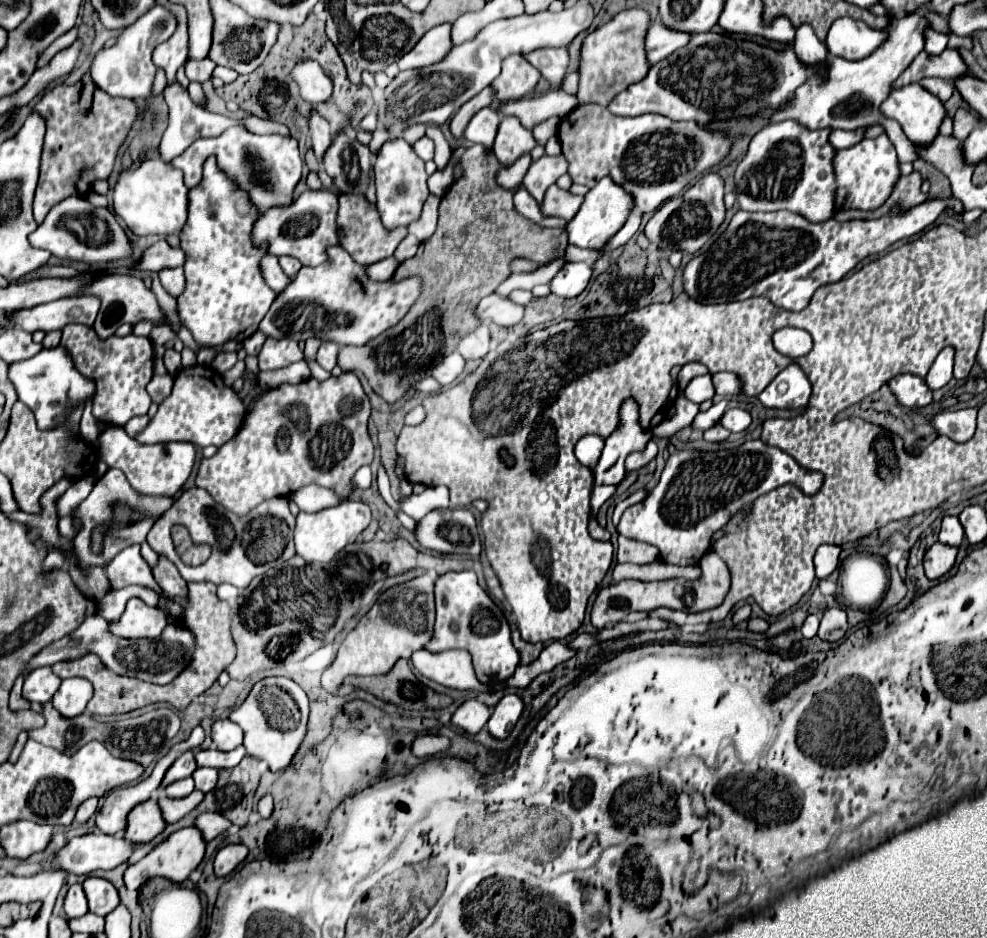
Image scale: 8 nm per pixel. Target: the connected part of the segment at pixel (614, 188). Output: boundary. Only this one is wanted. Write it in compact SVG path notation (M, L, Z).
M603 178L595 188L587 192L585 202L581 204L581 210L566 225L569 243L593 250L601 248L611 236L615 236L621 230L621 226L629 216L631 204L633 204L633 198L621 186L613 184L611 178Z

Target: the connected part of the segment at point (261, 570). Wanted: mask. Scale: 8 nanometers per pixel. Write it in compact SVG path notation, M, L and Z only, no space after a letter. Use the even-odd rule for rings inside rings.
M189 488L153 524L151 532L147 534L147 542L159 556L169 556L173 564L179 564L177 570L187 582L213 582L217 586L229 582L237 588L247 588L253 578L263 576L269 568L279 568L285 560L289 560L295 554L293 528L295 528L295 516L289 512L285 498L271 498L259 504L253 510L253 514L239 518L233 512L221 508L205 490ZM173 524L183 524L189 530L193 544L211 546L211 558L203 566L191 568L179 560L169 534Z

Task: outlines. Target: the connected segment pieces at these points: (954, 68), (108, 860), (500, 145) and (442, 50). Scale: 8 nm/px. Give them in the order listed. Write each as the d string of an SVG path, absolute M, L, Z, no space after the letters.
M947 48L939 56L925 56L925 52L921 52L913 60L913 64L897 78L893 88L903 88L903 86L915 84L923 78L929 78L929 76L937 76L937 78L945 78L945 80L957 80L965 74L967 74L967 64L963 62L959 50Z
M91 832L81 838L73 838L57 852L59 868L69 874L91 874L95 870L111 870L121 864L129 864L135 852L135 844L123 836L105 836Z
M505 116L499 124L499 132L493 144L493 152L503 168L513 166L523 154L529 154L537 146L533 134L521 126L515 116Z
M441 24L431 28L417 44L411 52L407 52L405 56L401 56L397 60L401 70L409 70L409 68L423 68L429 64L439 62L449 50L451 50L451 38L449 38L449 30L451 24Z

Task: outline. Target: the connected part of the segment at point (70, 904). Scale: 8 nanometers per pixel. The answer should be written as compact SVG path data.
M73 884L73 886L69 888L63 908L65 908L65 912L67 912L69 918L77 918L77 916L83 916L85 912L89 912L87 896L85 896L81 884Z

